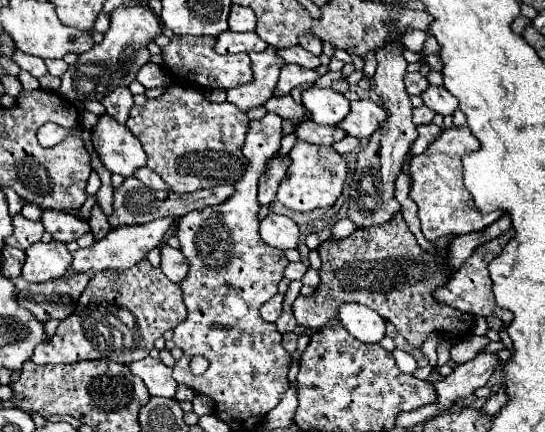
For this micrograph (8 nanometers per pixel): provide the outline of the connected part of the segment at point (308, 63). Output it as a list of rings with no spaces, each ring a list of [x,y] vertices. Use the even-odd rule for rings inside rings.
[[[300,45],[278,49],[278,57],[282,57],[286,63],[296,63],[304,69],[316,69],[320,65],[320,59],[314,57],[312,53],[308,53],[306,49],[302,49]]]

